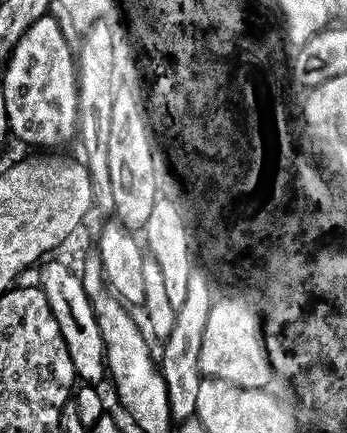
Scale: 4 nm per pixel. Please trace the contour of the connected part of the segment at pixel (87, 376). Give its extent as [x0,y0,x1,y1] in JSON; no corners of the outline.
[39,262,107,387]

